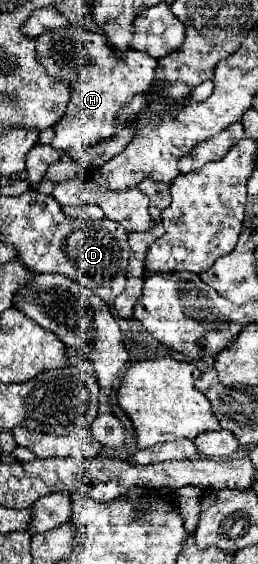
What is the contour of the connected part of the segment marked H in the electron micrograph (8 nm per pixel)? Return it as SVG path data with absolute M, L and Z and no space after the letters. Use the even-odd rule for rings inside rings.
M72 26L64 30L52 30L50 34L36 38L36 48L38 60L46 72L72 84L66 116L54 126L56 136L52 146L62 150L70 146L92 146L104 138L110 138L116 132L116 118L120 116L120 110L126 108L136 94L152 88L158 68L158 58L140 54L136 50L116 56L106 36L88 30L76 30Z

